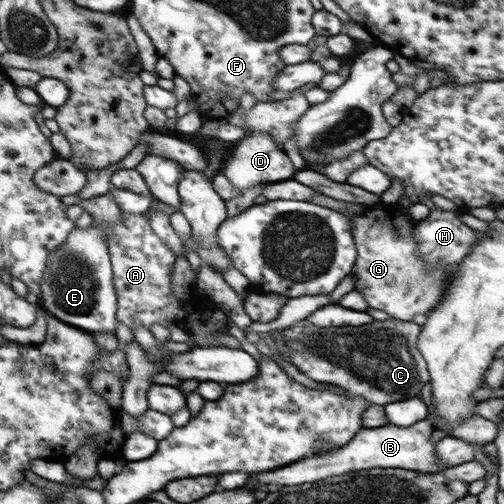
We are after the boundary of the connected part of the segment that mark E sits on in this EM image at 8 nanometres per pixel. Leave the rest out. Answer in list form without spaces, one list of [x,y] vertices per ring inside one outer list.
[[[108,193],[90,199],[80,199],[77,195],[68,194],[61,196],[60,201],[66,206],[81,206],[91,215],[93,221],[87,228],[73,228],[64,244],[48,255],[40,283],[39,302],[52,316],[74,328],[92,335],[97,332],[115,332],[118,295],[114,288],[113,268],[105,232],[111,228],[113,222],[121,221],[123,212]]]

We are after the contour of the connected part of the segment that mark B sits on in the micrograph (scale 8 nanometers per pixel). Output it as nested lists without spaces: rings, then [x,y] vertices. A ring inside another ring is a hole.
[[[428,419],[416,422],[410,427],[398,427],[386,425],[376,429],[360,430],[353,440],[342,447],[324,451],[314,458],[298,460],[286,468],[270,470],[270,472],[258,472],[248,478],[248,482],[242,486],[244,490],[252,490],[256,484],[280,484],[280,486],[295,486],[307,482],[318,482],[331,476],[368,470],[369,468],[403,468],[427,473],[440,473],[446,467],[435,456],[435,445],[430,441],[431,433],[434,431],[432,422]]]

